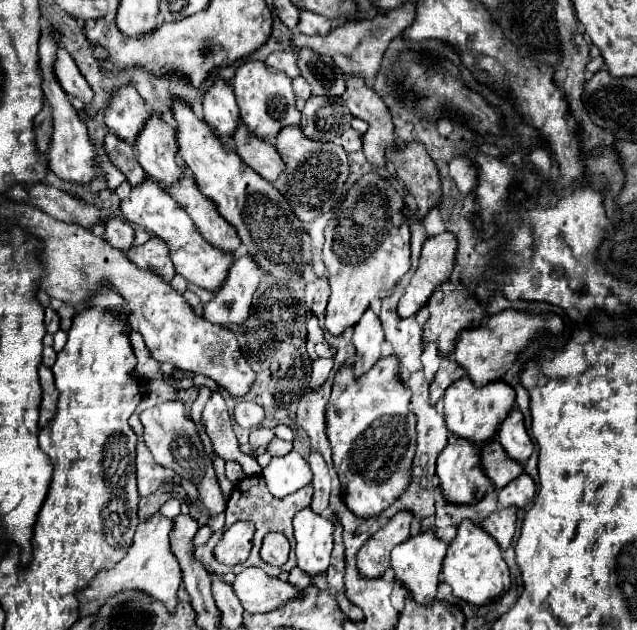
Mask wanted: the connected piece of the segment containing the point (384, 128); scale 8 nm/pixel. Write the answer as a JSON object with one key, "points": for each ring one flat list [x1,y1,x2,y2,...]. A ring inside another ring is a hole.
{"points":[[346,75,344,101,354,117,370,125,370,129,364,133,364,155,370,163,384,167,388,163,384,157,384,149,394,145,394,125,382,97,366,87,362,77]]}

